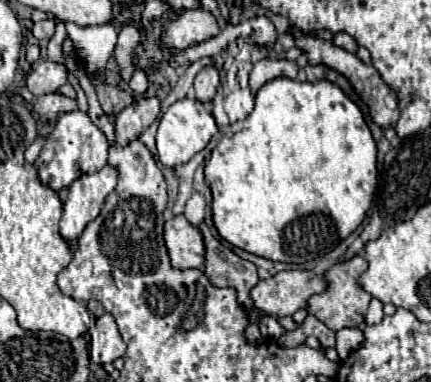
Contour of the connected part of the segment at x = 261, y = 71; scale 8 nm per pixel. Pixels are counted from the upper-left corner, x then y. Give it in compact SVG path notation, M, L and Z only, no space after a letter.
M262 59L254 65L252 73L250 73L250 89L252 93L256 93L262 85L266 85L268 81L276 79L276 77L290 77L290 79L296 79L300 67L294 63L294 61L288 61L288 59Z

